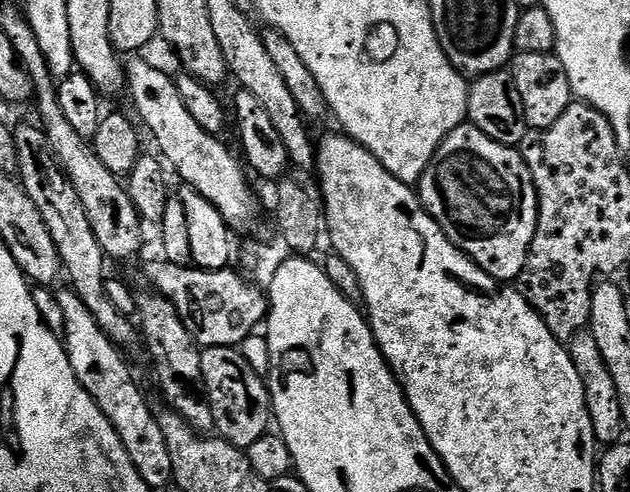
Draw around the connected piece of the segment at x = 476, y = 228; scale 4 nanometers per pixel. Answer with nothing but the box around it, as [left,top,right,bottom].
[420,131,516,273]

